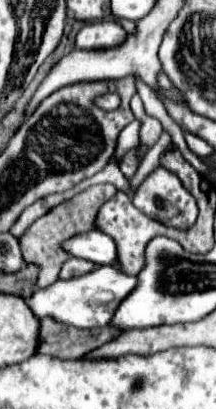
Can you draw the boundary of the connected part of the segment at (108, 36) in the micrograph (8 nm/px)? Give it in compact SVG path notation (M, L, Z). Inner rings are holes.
M113 20L89 22L77 34L77 48L81 50L97 50L111 48L121 44L125 38L125 30Z

